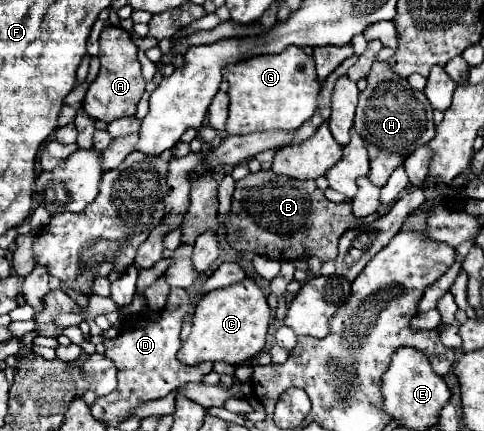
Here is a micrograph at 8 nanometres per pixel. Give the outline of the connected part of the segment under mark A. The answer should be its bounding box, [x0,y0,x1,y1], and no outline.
[83,25,145,123]

